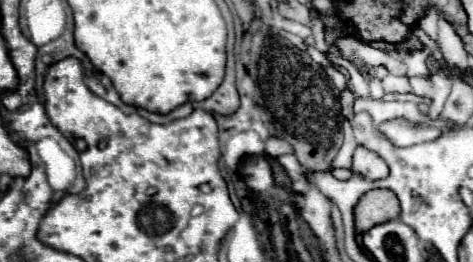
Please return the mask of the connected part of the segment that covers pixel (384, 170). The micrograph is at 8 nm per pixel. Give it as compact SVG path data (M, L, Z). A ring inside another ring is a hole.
M356 147L352 171L358 175L364 175L366 179L372 179L372 181L388 177L388 165L384 163L384 159L366 147Z

